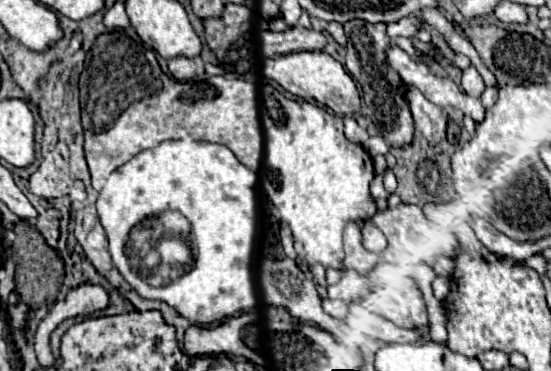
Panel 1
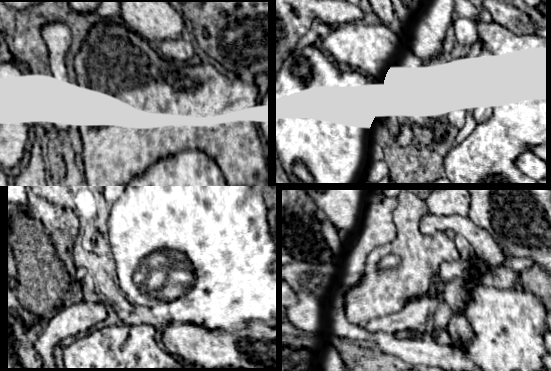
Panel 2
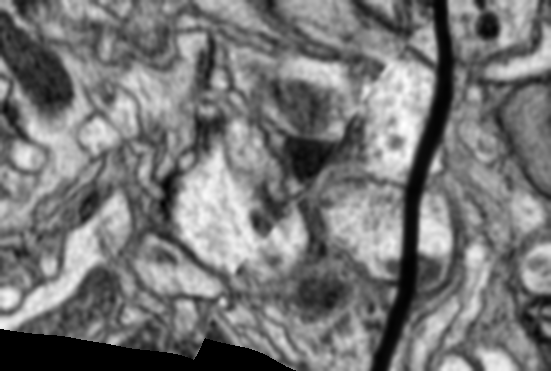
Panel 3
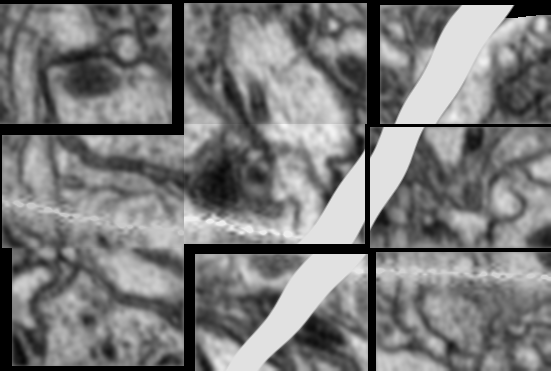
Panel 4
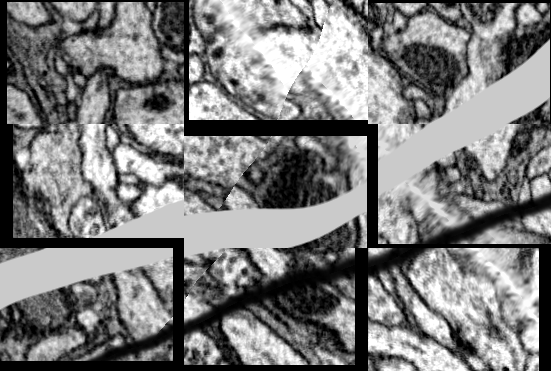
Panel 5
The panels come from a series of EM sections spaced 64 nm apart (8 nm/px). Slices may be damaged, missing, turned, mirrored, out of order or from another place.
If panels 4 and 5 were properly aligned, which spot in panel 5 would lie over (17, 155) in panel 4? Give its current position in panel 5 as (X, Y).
(74, 147)

